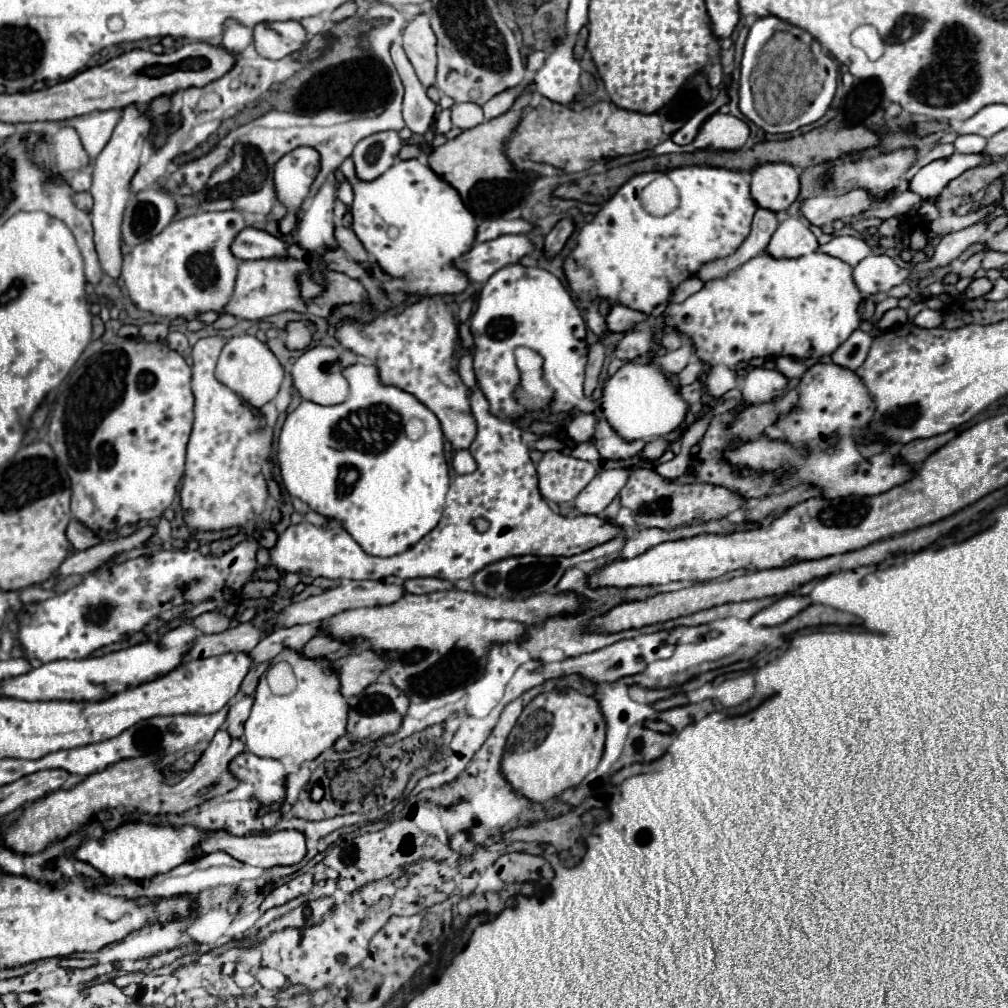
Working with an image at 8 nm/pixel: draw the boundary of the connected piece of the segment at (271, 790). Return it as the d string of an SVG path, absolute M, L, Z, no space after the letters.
M242 751L240 755L236 755L236 759L232 759L228 769L238 781L252 783L252 797L260 803L258 815L262 815L264 811L278 811L282 807L286 799L284 779L288 773L280 761L262 759L252 755L250 751Z

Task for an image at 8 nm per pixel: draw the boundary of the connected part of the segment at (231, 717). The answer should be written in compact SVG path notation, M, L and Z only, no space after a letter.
M238 697L236 703L228 709L226 715L226 725L228 725L228 735L232 735L234 739L242 737L242 725L250 715L250 707L252 707L252 697Z

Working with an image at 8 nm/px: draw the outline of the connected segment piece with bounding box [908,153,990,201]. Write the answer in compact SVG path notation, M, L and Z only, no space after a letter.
M954 153L944 159L936 159L928 165L924 165L908 183L908 189L918 193L926 201L936 201L942 189L956 177L960 177L964 171L972 167L980 167L982 163L990 163L982 153L980 155L962 155Z

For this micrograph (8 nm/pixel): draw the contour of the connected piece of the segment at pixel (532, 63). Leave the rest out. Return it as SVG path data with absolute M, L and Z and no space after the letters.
M532 51L528 57L526 57L526 69L530 73L536 73L542 65L544 65L544 59L546 59L546 53L544 51Z

